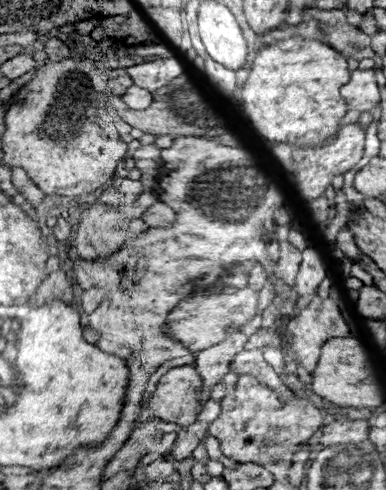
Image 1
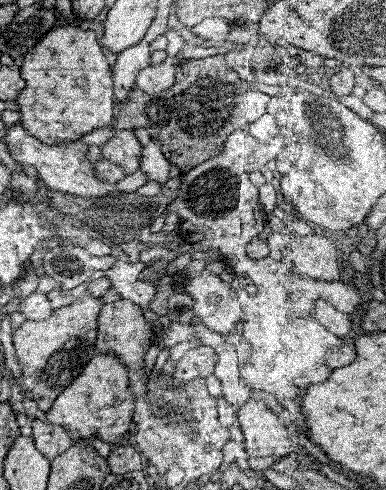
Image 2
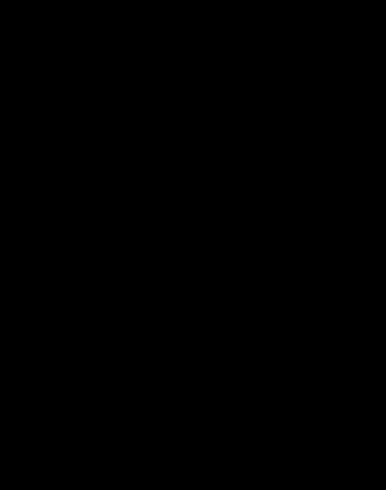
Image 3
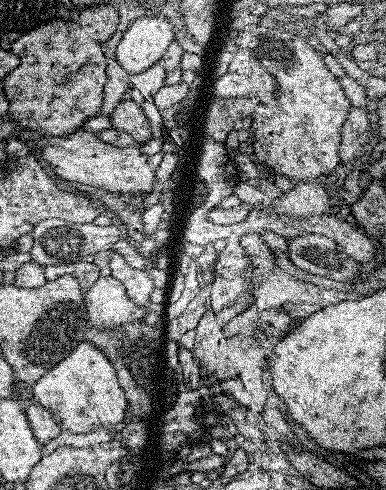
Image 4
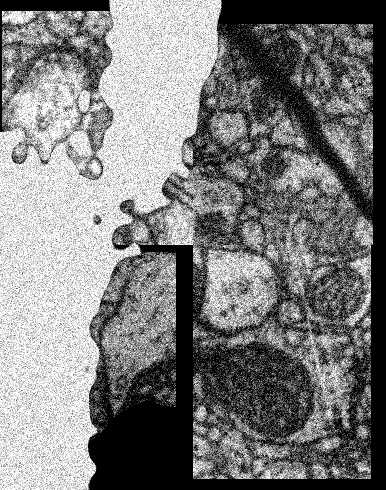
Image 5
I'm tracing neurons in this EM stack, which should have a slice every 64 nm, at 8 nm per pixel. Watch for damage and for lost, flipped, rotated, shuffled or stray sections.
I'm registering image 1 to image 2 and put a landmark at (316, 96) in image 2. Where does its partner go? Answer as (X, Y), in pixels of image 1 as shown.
(79, 64)

